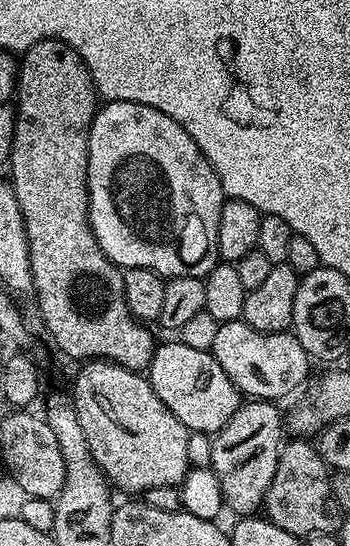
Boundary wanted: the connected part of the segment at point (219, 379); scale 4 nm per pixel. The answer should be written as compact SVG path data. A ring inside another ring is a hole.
M177 339L155 348L148 366L148 380L168 411L172 411L180 423L196 433L213 435L220 432L240 404L238 388L228 375L224 375L224 367L216 363L213 353L196 351L196 347L188 347Z

